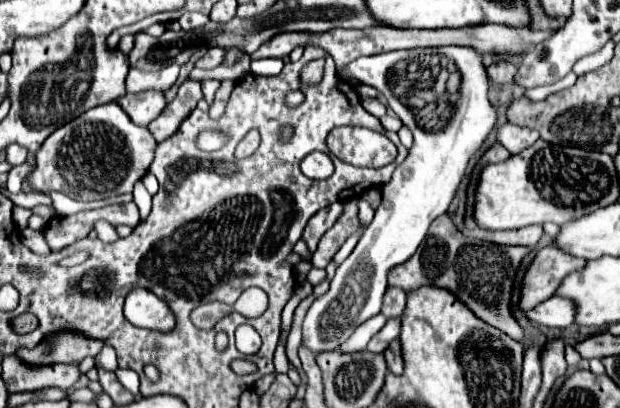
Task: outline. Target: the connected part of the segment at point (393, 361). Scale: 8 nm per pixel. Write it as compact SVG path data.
M392 341L390 343L390 349L384 351L386 355L386 363L388 363L388 369L394 373L394 375L400 375L404 371L404 359L402 359L402 347L400 347L400 341Z

